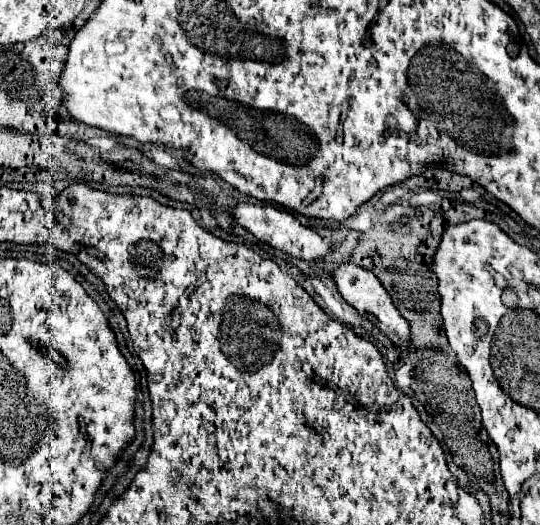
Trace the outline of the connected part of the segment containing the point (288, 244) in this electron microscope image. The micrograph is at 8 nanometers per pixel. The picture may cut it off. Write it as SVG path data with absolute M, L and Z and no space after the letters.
M237 202L233 206L227 206L227 212L237 220L239 226L247 228L255 238L259 238L261 242L267 242L269 246L279 248L285 254L291 254L295 258L311 262L311 260L331 252L329 244L325 244L323 238L317 232L313 232L307 226L301 226L299 220L289 212L281 212L281 210L273 208L273 206L253 206L253 204L245 204L245 202Z

